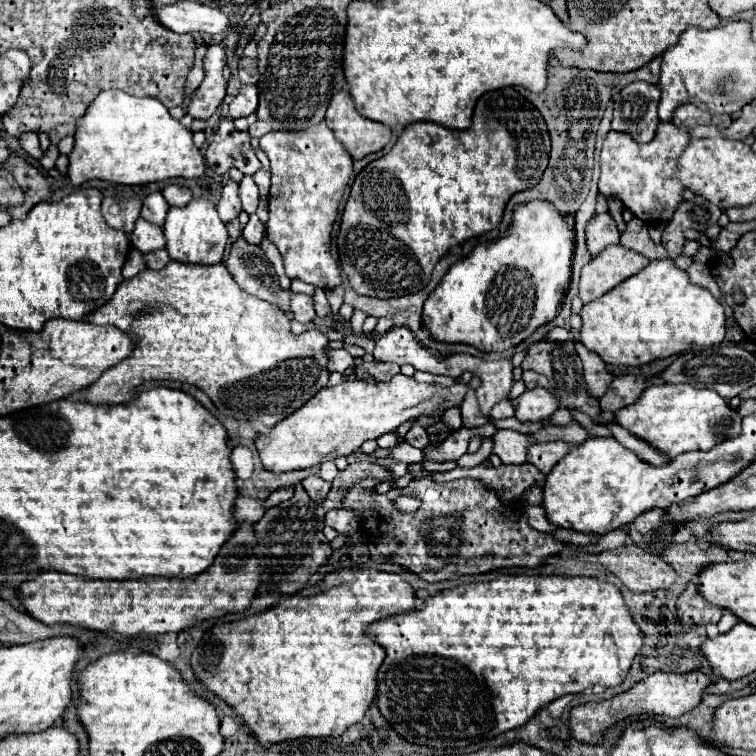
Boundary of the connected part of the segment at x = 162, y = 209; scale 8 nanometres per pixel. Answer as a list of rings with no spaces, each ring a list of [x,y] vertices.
[[[160,192],[148,194],[144,198],[144,206],[142,206],[142,214],[140,214],[144,220],[148,220],[156,226],[162,226],[166,220],[166,214],[168,214],[168,204]]]

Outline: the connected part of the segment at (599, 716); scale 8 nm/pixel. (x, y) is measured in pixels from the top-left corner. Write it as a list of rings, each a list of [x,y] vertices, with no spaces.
[[[656,672],[652,676],[646,676],[644,680],[636,682],[630,690],[602,702],[588,702],[582,706],[574,706],[570,710],[570,720],[568,720],[568,730],[572,736],[584,744],[596,742],[602,732],[636,714],[654,714],[654,716],[668,716],[668,718],[678,718],[686,712],[690,712],[694,706],[698,706],[704,688],[710,684],[710,678],[704,676],[702,672],[690,672],[690,674],[666,674],[666,672]]]

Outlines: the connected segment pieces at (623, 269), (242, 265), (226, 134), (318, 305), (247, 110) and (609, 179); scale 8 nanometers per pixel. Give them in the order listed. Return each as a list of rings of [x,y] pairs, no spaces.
[[[620,244],[604,248],[596,258],[592,258],[580,276],[580,300],[584,304],[604,296],[608,290],[618,286],[622,280],[630,278],[648,264],[648,258],[628,250]]]
[[[238,238],[232,244],[228,260],[224,260],[224,266],[234,276],[238,286],[246,290],[248,294],[260,296],[268,302],[280,304],[284,310],[288,310],[290,292],[282,292],[278,286],[278,276],[266,258],[262,246],[248,244],[244,238]]]
[[[224,120],[212,136],[205,154],[207,166],[216,174],[225,174],[232,166],[240,168],[244,174],[254,174],[260,168],[250,146],[250,134],[238,132],[232,120]]]
[[[316,288],[316,290],[314,290],[312,300],[314,300],[316,314],[318,314],[320,318],[324,318],[324,316],[328,316],[328,314],[330,314],[330,306],[328,306],[328,300],[326,300],[326,296],[324,296],[324,290],[322,290],[322,288]]]
[[[242,86],[238,96],[234,96],[234,100],[230,102],[230,116],[232,118],[250,116],[250,114],[256,112],[256,106],[258,106],[256,86]]]
[[[660,122],[656,134],[650,142],[642,144],[632,140],[626,132],[610,130],[600,152],[600,182],[598,192],[608,198],[616,196],[624,202],[624,206],[646,224],[652,222],[666,222],[674,216],[676,208],[684,202],[684,184],[676,178],[678,158],[694,138],[708,138],[718,136],[712,132],[716,126],[696,126],[696,128],[678,128],[672,122]]]

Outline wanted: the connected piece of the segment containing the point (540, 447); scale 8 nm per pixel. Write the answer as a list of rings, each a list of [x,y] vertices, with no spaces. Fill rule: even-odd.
[[[540,442],[528,448],[528,462],[534,464],[542,474],[548,474],[554,464],[570,452],[566,442]]]

